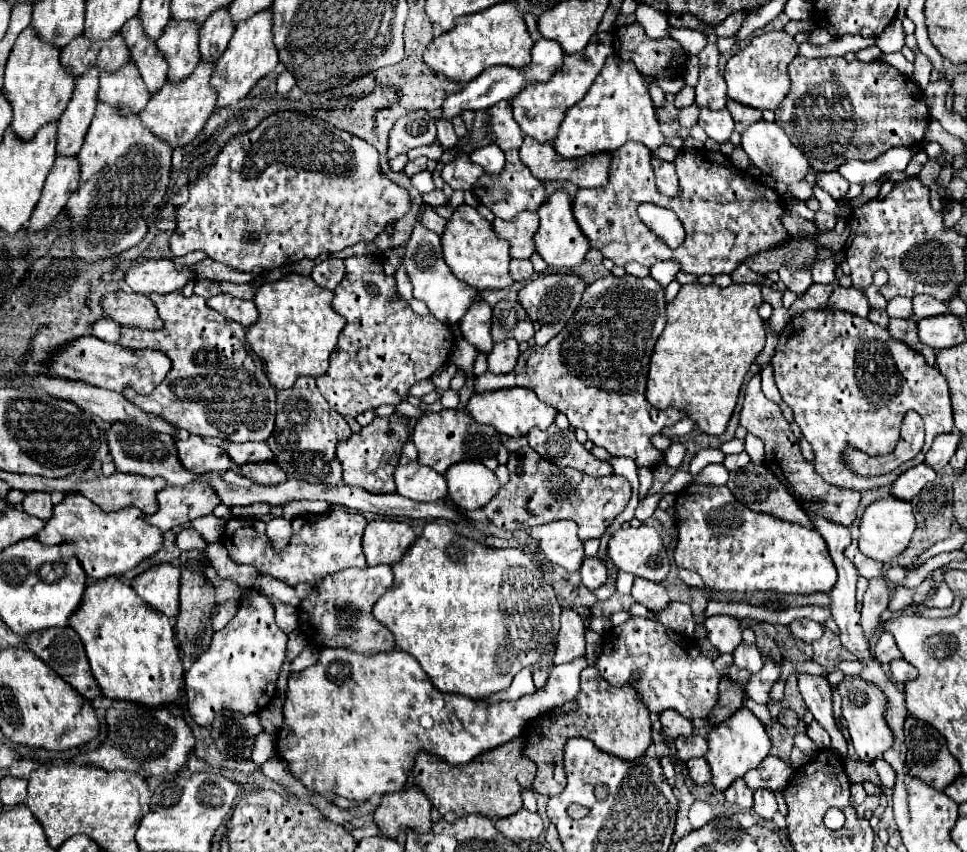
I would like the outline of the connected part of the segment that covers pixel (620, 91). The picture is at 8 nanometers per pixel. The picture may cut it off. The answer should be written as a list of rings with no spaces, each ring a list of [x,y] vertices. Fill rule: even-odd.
[[[610,55],[605,67],[593,81],[589,93],[575,107],[571,107],[571,111],[563,119],[553,147],[561,157],[577,159],[595,153],[611,153],[627,141],[639,141],[649,151],[657,151],[661,145],[669,145],[677,152],[682,150],[684,143],[679,137],[665,139],[659,131],[655,107],[649,97],[649,83],[643,79],[634,63],[622,62],[617,55]]]

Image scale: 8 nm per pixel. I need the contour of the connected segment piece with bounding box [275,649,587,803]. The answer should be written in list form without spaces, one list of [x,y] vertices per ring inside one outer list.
[[[323,649],[315,665],[289,675],[283,725],[275,737],[275,747],[279,757],[287,761],[289,771],[309,791],[331,803],[335,797],[369,801],[373,795],[401,791],[415,765],[415,755],[421,751],[435,753],[437,759],[449,765],[465,765],[485,751],[509,743],[523,733],[525,723],[535,719],[535,715],[557,709],[575,699],[575,695],[579,695],[579,673],[585,667],[587,659],[577,657],[571,663],[553,667],[545,687],[533,695],[519,697],[517,701],[485,703],[435,691],[419,663],[401,649],[391,651],[391,655],[355,655],[353,651],[343,649]]]

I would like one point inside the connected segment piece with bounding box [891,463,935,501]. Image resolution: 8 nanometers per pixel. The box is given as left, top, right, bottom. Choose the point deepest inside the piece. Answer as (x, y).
(909, 483)

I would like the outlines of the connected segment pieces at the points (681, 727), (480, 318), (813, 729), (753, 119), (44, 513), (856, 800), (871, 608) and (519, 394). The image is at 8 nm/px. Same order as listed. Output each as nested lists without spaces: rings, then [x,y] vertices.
[[[665,711],[661,715],[661,731],[665,737],[671,737],[671,739],[691,737],[693,735],[693,723],[689,719],[683,719],[677,711]]]
[[[487,301],[473,303],[459,321],[463,339],[475,345],[483,355],[489,355],[493,349],[491,341],[491,305]]]
[[[813,721],[811,725],[807,725],[807,731],[805,731],[805,733],[813,739],[813,743],[815,743],[819,749],[829,749],[831,739],[829,739],[827,731],[825,731],[817,721]]]
[[[731,99],[727,101],[727,109],[729,109],[729,113],[731,113],[733,121],[735,121],[735,129],[737,129],[739,133],[741,133],[743,129],[747,129],[749,125],[753,125],[753,123],[757,123],[757,121],[763,119],[761,111],[755,111],[753,107],[743,107],[741,103],[733,103]]]
[[[27,493],[25,501],[23,501],[23,511],[39,517],[43,521],[49,521],[53,517],[53,503],[51,503],[51,495],[49,493]]]
[[[853,783],[851,784],[851,804],[856,807],[860,805],[867,797],[867,794],[863,788],[863,783]]]
[[[881,577],[871,579],[867,593],[863,597],[863,609],[861,609],[861,627],[867,641],[871,641],[873,635],[879,631],[879,625],[881,625],[879,617],[887,609],[887,605],[889,605],[889,593],[887,593],[885,581]]]
[[[513,387],[507,391],[495,391],[495,393],[487,393],[487,395],[473,395],[467,403],[467,411],[471,413],[471,417],[477,423],[491,425],[491,427],[495,427],[497,433],[507,435],[507,437],[527,435],[533,427],[547,429],[549,425],[553,425],[557,413],[559,413],[555,407],[539,401],[539,397],[533,391],[527,391],[523,387]]]

